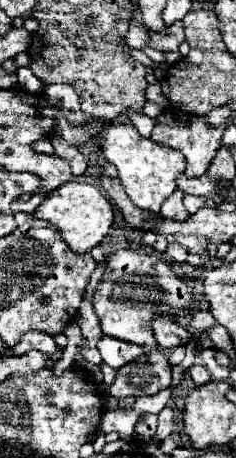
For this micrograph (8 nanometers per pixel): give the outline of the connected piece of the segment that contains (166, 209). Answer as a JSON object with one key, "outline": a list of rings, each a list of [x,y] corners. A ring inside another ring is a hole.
{"outline":[[[177,189],[163,205],[161,205],[161,217],[167,217],[167,219],[173,219],[173,221],[185,221],[189,217],[185,205],[183,205],[183,197],[185,193],[181,189]]]}

